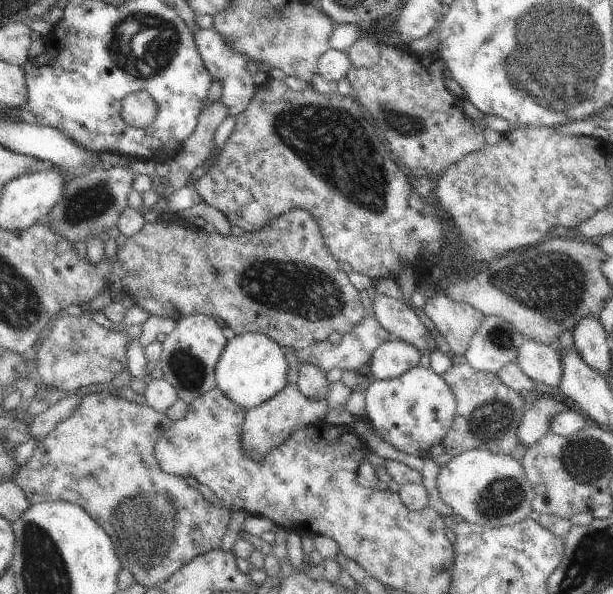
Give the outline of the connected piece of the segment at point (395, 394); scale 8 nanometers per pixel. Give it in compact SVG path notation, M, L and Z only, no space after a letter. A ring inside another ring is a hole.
M418 365L392 380L364 378L365 408L370 426L383 441L405 454L425 458L431 447L440 444L455 423L457 400L447 382L431 367Z

